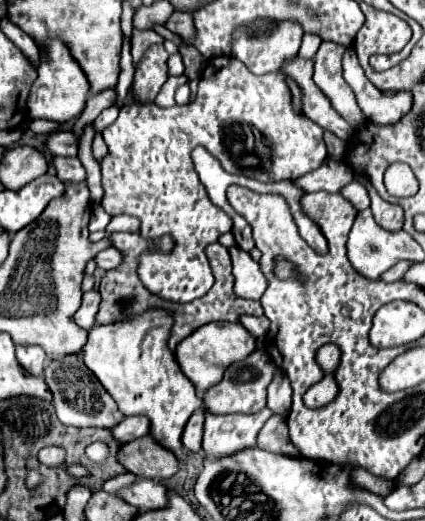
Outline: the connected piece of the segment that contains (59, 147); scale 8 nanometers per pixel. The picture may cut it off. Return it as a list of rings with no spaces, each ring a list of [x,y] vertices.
[[[60,130],[48,138],[48,150],[54,156],[78,156],[80,144],[78,144],[78,138],[74,132]]]

